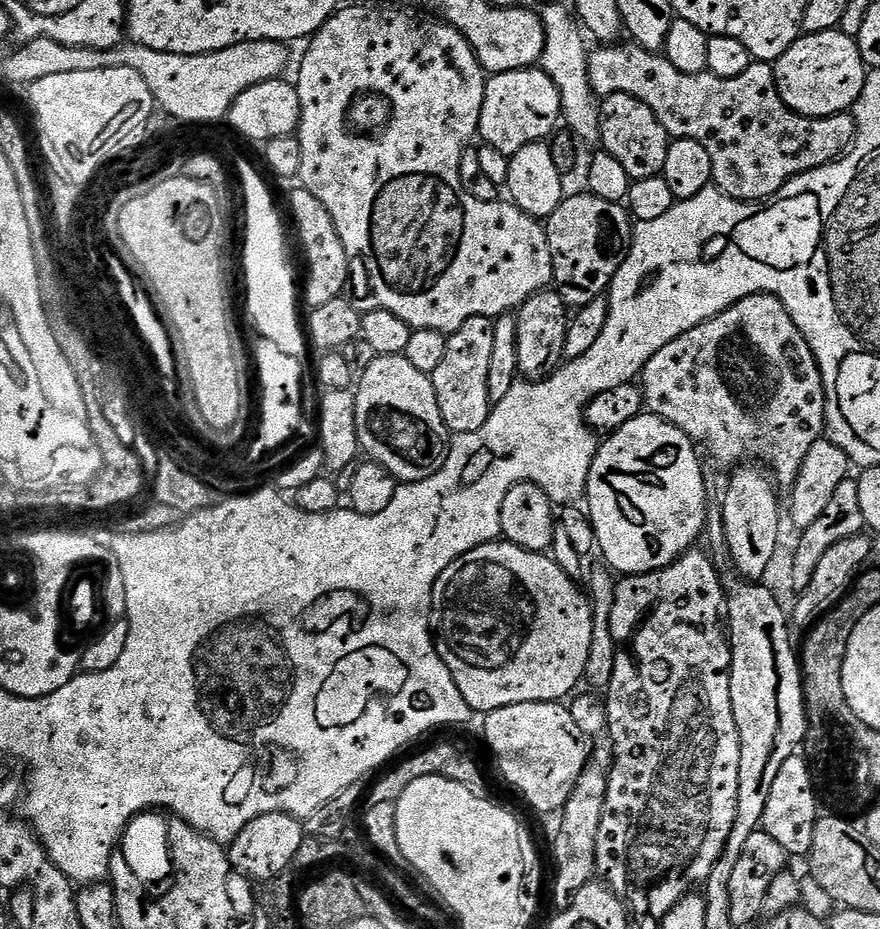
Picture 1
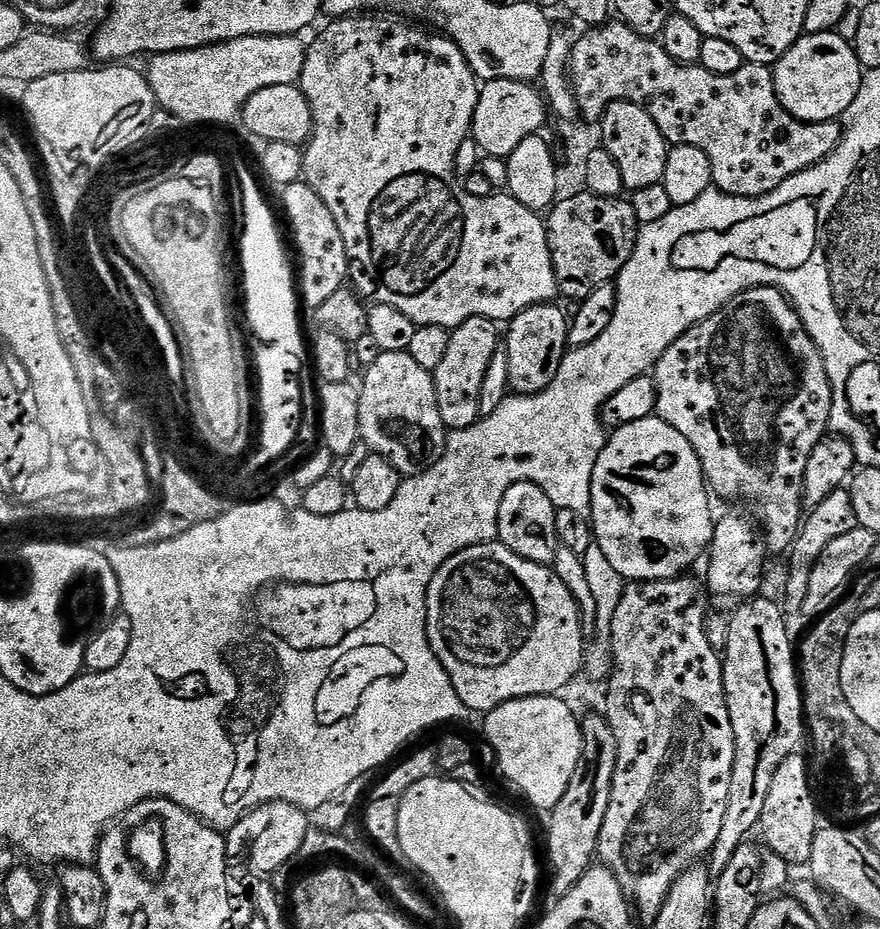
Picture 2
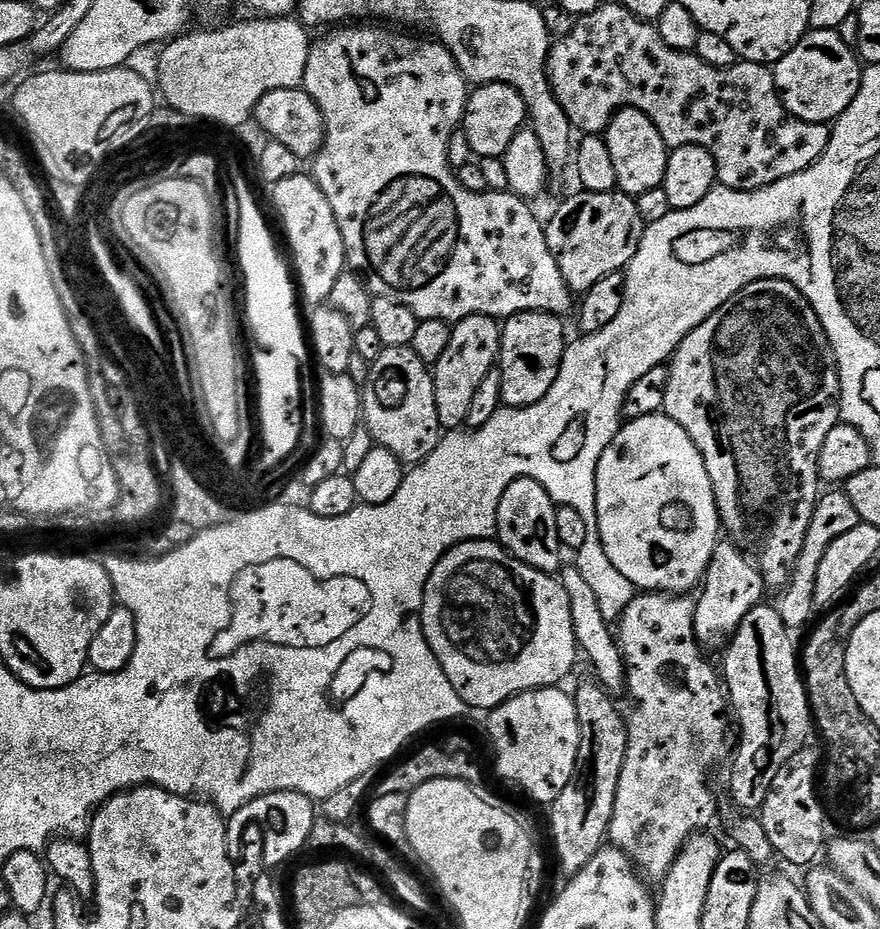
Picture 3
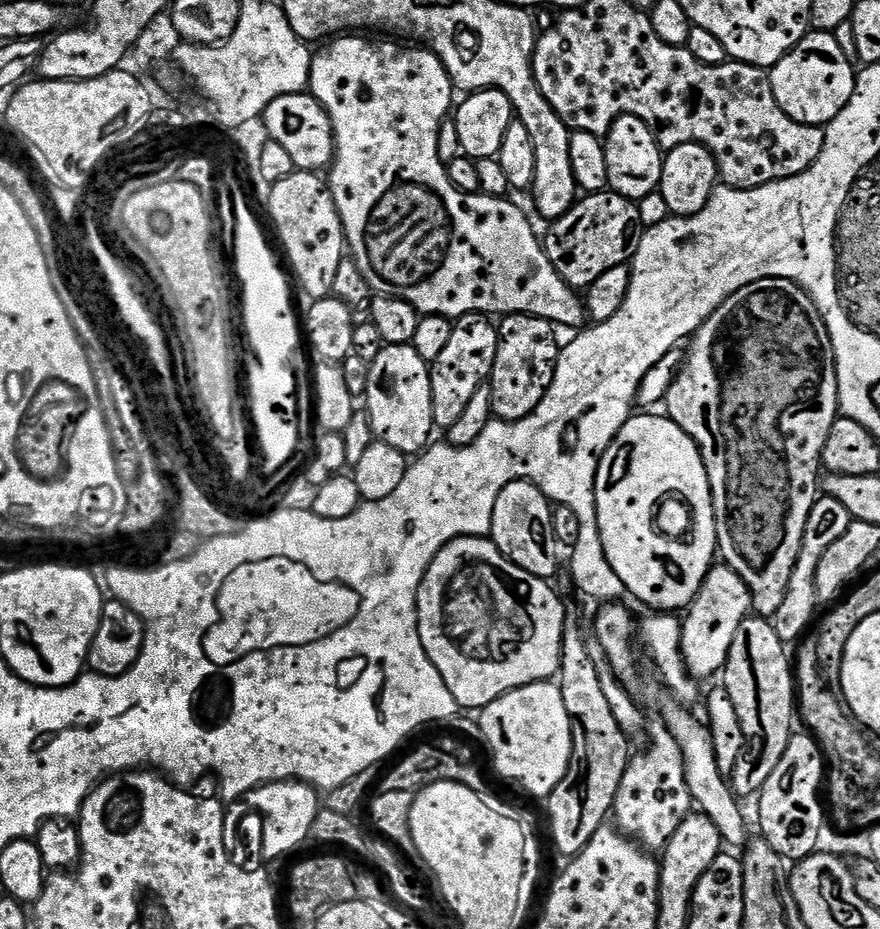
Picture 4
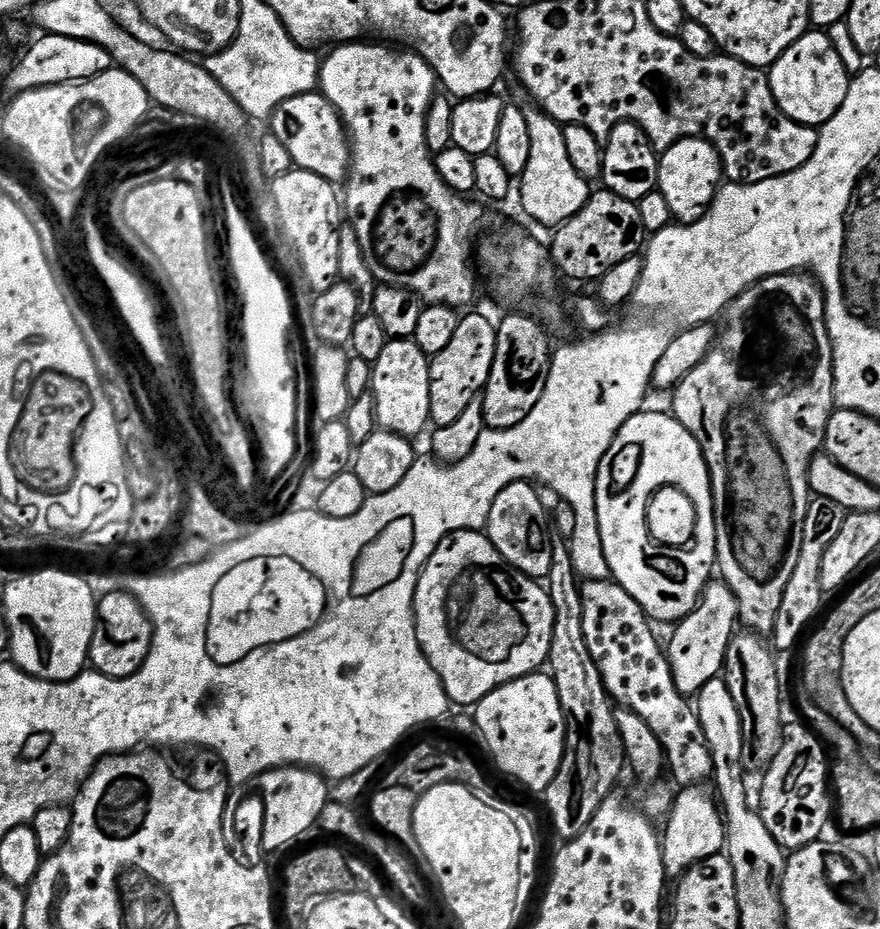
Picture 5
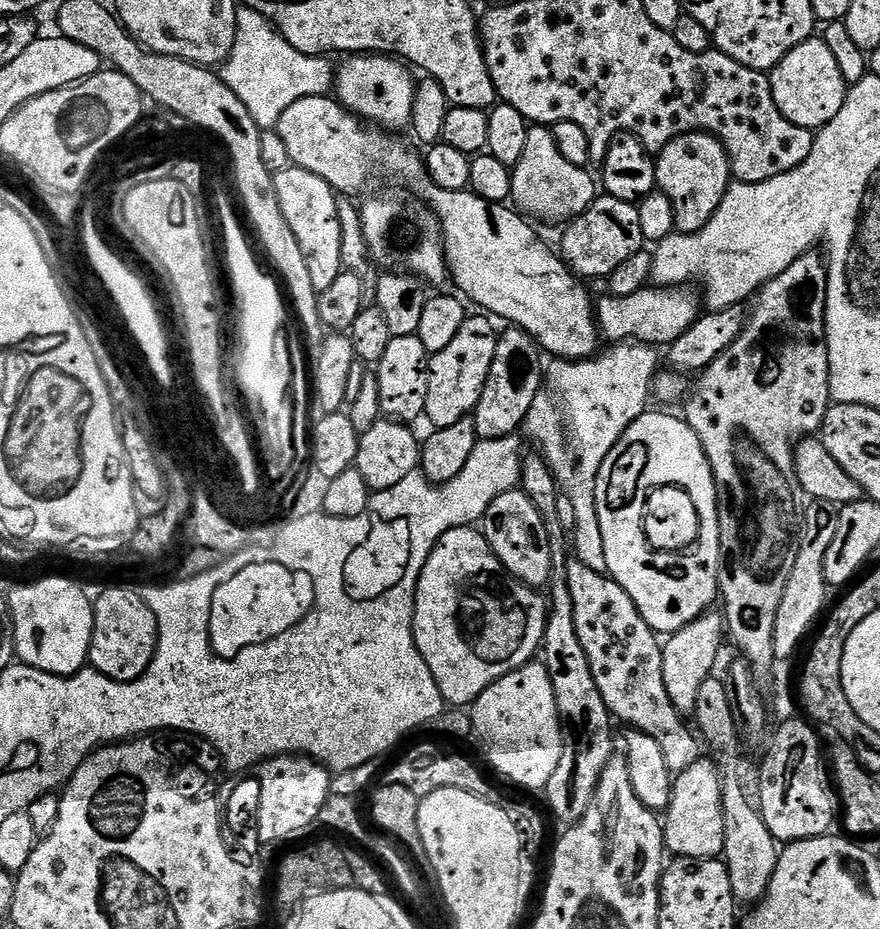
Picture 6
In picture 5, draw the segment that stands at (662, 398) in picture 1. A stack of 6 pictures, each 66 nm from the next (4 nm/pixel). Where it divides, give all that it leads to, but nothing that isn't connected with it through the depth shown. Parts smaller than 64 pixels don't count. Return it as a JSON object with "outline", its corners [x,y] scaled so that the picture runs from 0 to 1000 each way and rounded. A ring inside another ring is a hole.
{"outline":[[[897,295],[894,297],[872,297],[860,306],[855,306],[844,316],[827,328],[822,337],[822,351],[817,354],[813,370],[801,383],[801,388],[790,394],[769,413],[764,426],[763,447],[795,477],[800,495],[805,498],[805,511],[809,515],[809,544],[814,554],[814,605],[817,619],[836,640],[841,653],[840,671],[847,677],[860,682],[875,682],[882,673],[884,654],[889,650],[889,639],[902,618],[907,607],[908,592],[911,592],[911,571],[916,562],[916,549],[920,537],[918,507],[920,497],[936,482],[936,468],[945,449],[950,434],[948,416],[948,385],[945,369],[941,358],[941,338],[936,330],[936,316],[926,300],[918,295]]]}

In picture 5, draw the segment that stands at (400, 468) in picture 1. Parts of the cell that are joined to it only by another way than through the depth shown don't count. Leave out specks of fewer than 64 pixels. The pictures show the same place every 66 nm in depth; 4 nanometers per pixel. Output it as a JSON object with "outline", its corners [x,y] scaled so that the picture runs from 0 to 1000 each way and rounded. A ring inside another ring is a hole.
{"outline":[[[445,364],[442,365],[439,377],[434,377],[434,381],[430,381],[430,385],[422,396],[420,421],[427,434],[428,457],[439,465],[473,471],[482,460],[488,460],[491,450],[489,446],[489,385],[474,372],[472,365],[451,366]]]}

